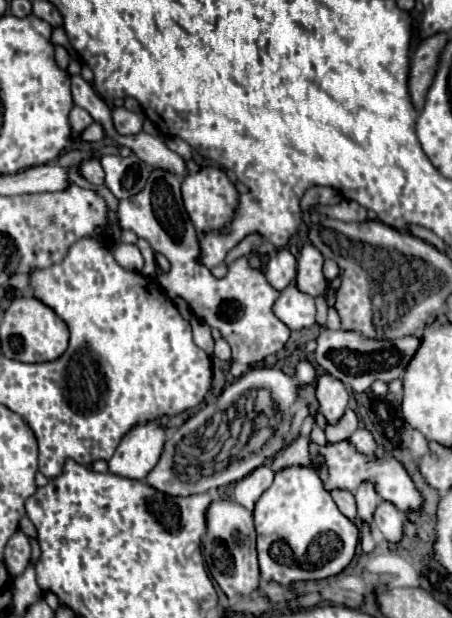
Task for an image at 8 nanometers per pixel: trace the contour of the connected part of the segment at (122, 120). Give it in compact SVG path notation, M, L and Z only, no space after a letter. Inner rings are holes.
M114 108L112 118L114 118L114 126L120 134L138 134L142 130L142 122L144 122L142 114L134 114L126 108Z

